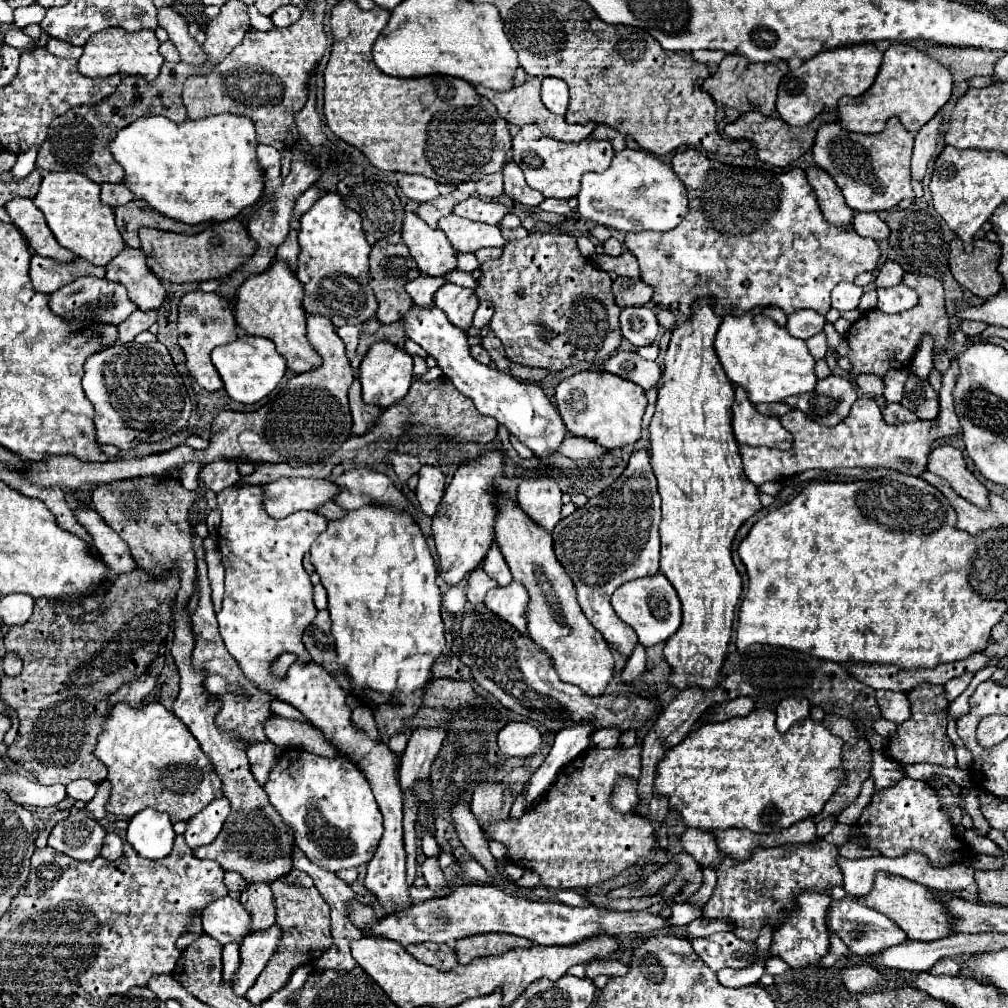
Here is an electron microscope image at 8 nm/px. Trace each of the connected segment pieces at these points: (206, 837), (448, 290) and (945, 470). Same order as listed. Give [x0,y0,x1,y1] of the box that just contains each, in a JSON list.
[[184,796,230,848],[434,282,480,330],[928,446,988,508]]

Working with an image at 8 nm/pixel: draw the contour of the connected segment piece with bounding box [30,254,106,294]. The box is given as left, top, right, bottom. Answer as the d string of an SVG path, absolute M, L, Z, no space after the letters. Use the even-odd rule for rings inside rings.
M38 254L32 256L30 262L30 280L34 290L52 294L60 290L66 284L72 284L80 276L98 276L102 278L106 274L106 268L86 264L86 260L74 260L74 262L58 262L52 258L42 258Z

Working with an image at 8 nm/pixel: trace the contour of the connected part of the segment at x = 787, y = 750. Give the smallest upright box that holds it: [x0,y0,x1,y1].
[654,710,844,834]

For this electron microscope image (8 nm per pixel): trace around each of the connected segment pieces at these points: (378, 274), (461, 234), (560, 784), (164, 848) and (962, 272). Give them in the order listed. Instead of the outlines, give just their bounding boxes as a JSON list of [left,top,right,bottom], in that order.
[[370,244,420,324],[438,214,506,252],[488,746,654,890],[126,808,176,860],[950,238,1004,298]]

